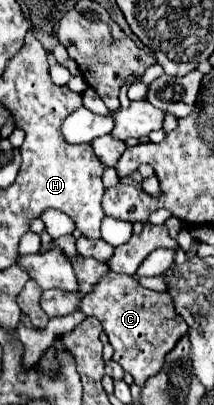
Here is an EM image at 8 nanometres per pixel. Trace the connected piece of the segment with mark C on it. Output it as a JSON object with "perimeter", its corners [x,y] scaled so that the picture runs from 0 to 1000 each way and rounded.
{"perimeter":[[[528,669],[388,733],[379,768],[472,793],[528,857],[528,886],[575,906],[575,916],[621,926],[621,941],[650,956],[762,911],[771,877],[818,857],[827,837],[874,822],[874,798],[818,773],[808,738],[780,719],[696,719],[659,709],[640,689]]]}

